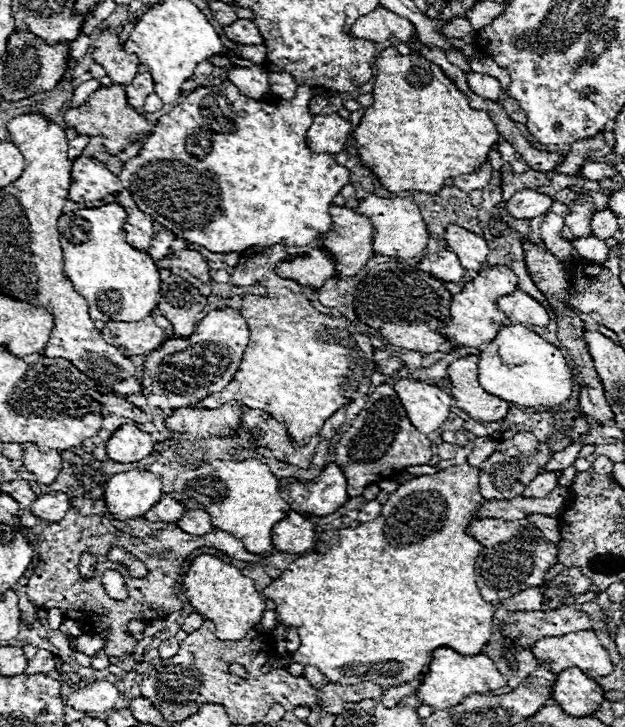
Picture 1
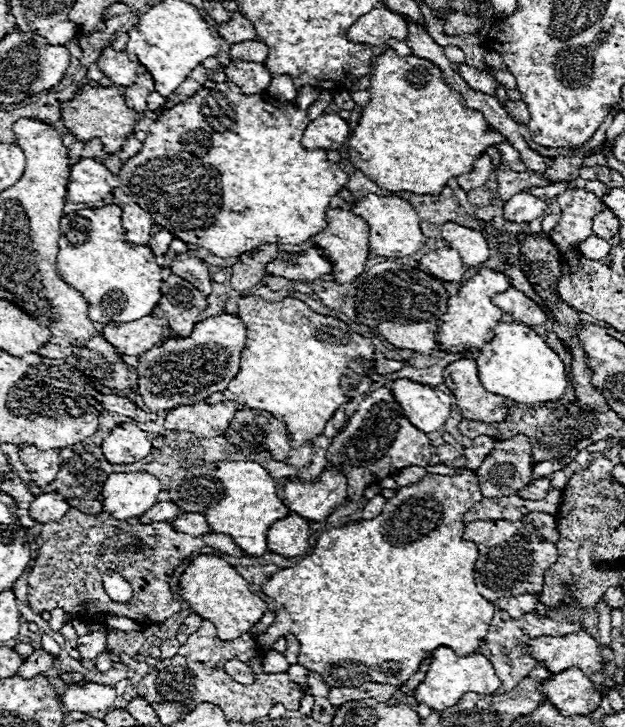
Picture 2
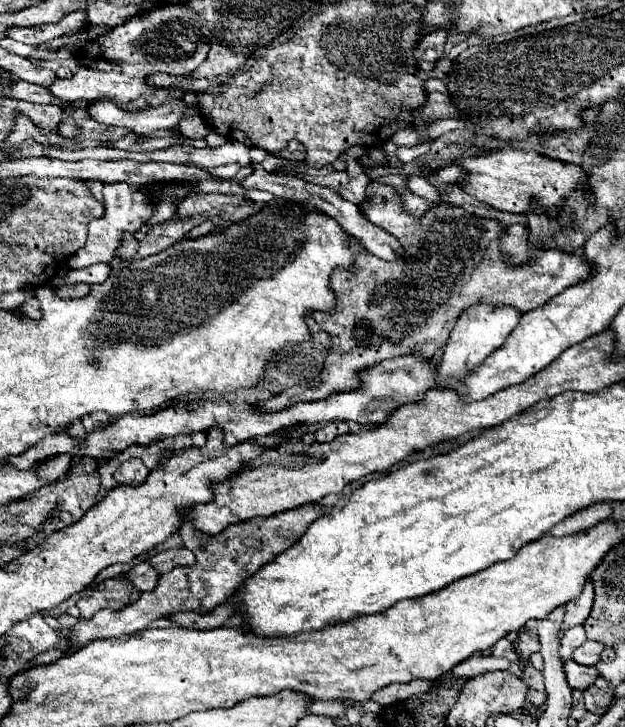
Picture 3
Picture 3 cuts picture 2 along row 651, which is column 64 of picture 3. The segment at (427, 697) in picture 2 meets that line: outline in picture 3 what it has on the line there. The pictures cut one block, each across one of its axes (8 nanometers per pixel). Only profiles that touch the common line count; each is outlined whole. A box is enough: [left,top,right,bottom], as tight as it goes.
[8,434,84,470]

